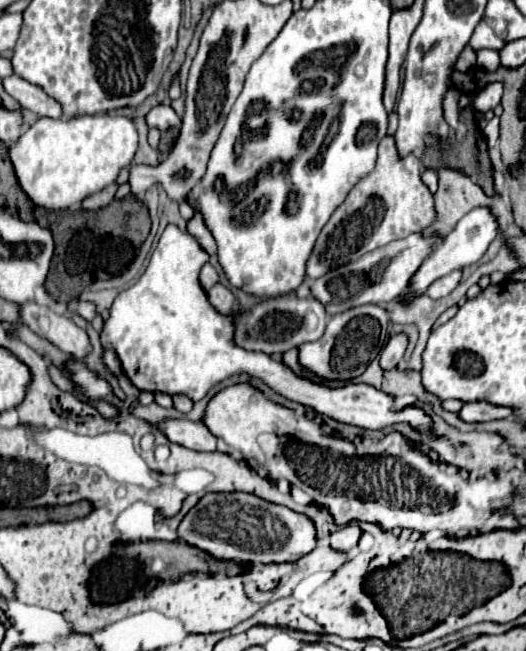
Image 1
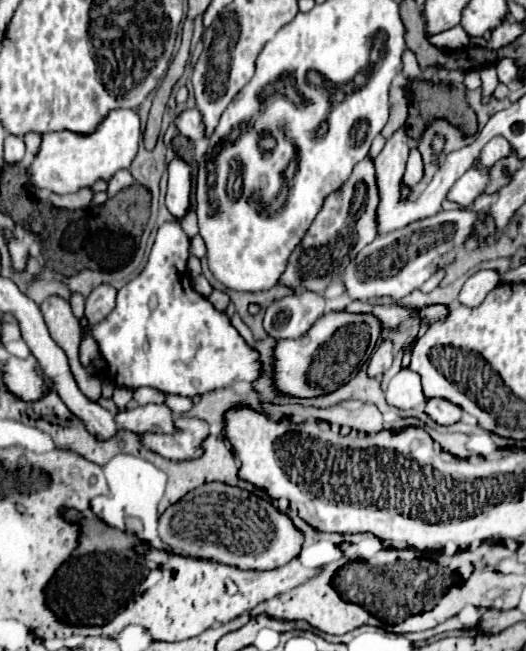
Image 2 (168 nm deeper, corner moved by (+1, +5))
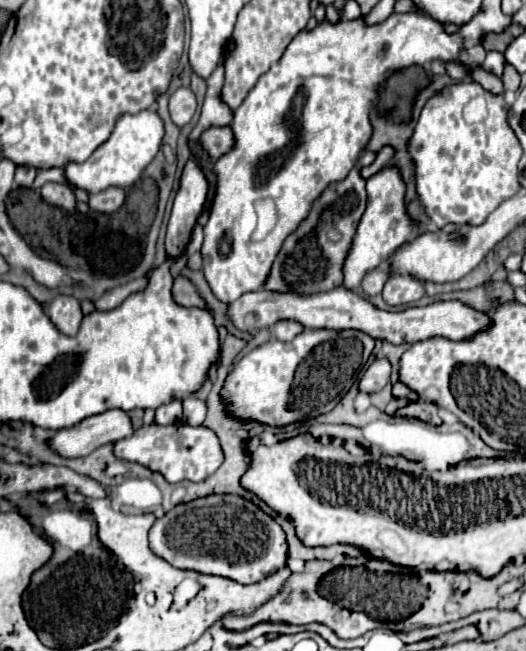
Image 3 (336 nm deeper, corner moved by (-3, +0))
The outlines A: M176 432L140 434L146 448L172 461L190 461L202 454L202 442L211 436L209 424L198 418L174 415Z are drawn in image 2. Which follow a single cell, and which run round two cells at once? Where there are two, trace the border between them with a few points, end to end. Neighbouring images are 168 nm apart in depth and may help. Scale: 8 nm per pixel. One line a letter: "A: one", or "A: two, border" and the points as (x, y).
A: one

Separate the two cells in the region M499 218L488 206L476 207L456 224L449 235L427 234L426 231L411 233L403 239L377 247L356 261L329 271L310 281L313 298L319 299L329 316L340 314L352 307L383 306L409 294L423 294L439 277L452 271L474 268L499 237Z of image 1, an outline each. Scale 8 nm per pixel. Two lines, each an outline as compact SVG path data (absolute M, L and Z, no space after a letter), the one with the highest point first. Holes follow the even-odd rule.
M488 206L476 207L469 211L464 218L456 224L455 229L449 235L443 236L443 241L436 246L435 251L422 262L415 278L411 279L409 294L423 294L428 286L439 277L444 277L452 271L474 268L488 251L489 246L499 237L499 218Z
M426 231L392 240L382 247L365 253L354 262L310 281L313 298L322 302L329 316L351 310L352 307L367 306L367 304L383 306L388 302L395 302L408 294L411 279L415 278L415 273L419 271L422 262L430 257L442 241L443 236L440 234L427 234Z

